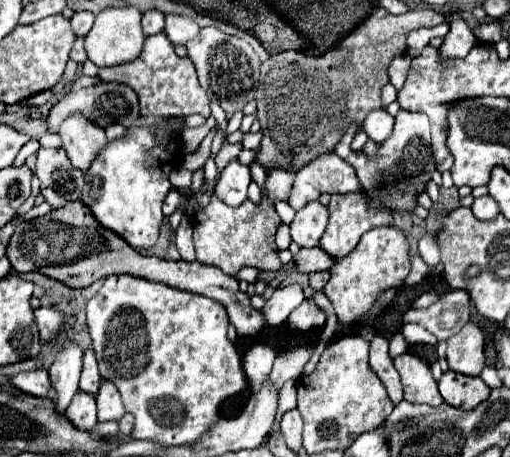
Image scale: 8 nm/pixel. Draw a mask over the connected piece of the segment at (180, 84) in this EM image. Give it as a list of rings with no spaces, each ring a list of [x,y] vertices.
[[[154,34],[144,40],[142,54],[134,62],[124,62],[110,68],[100,68],[98,76],[106,82],[124,82],[128,84],[140,100],[140,114],[148,116],[188,116],[188,114],[202,114],[204,118],[210,116],[210,100],[206,92],[200,88],[194,64],[190,58],[180,58],[174,52],[172,42],[166,34]]]

